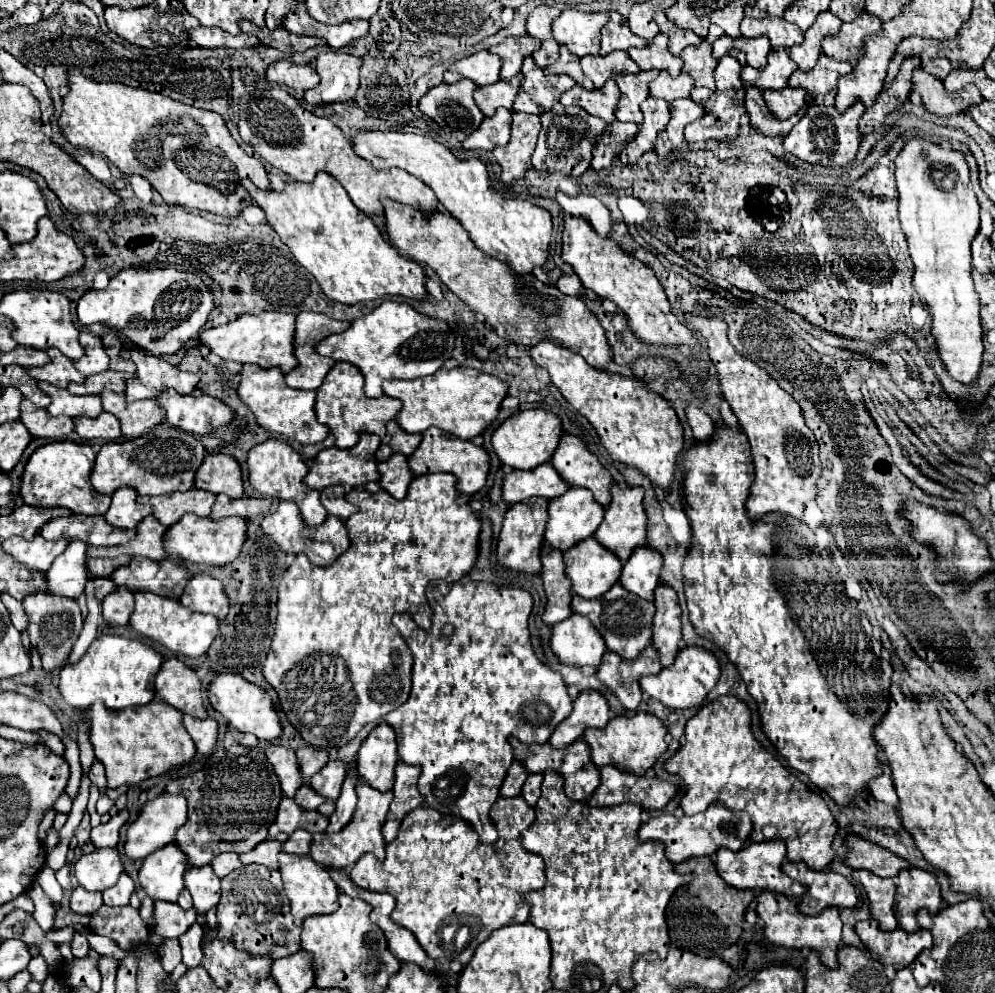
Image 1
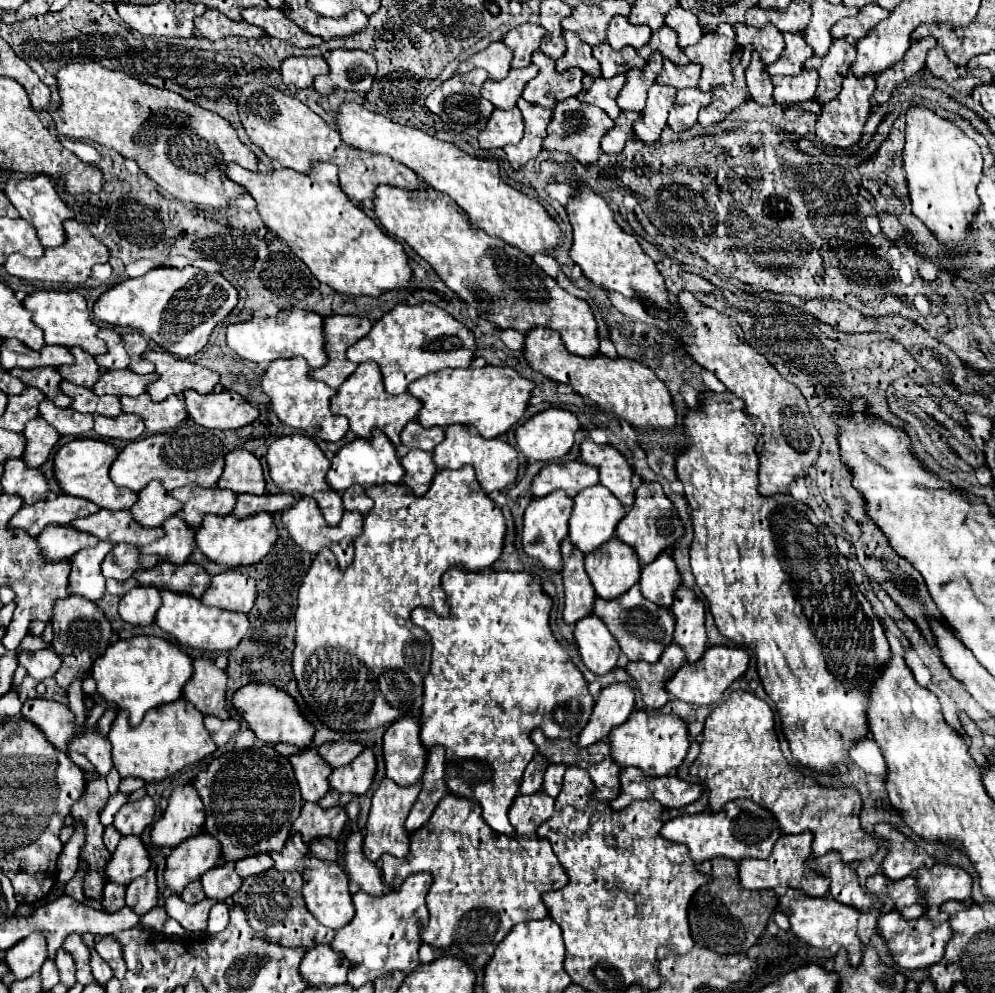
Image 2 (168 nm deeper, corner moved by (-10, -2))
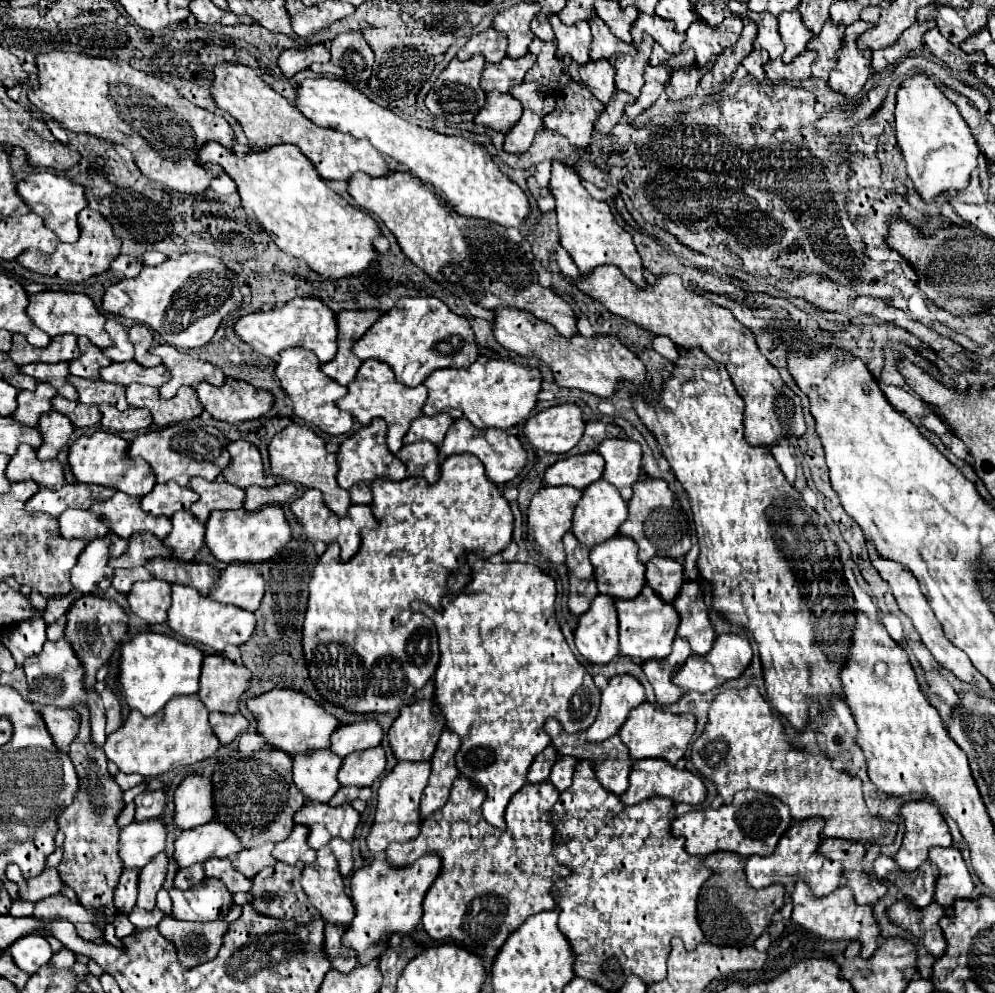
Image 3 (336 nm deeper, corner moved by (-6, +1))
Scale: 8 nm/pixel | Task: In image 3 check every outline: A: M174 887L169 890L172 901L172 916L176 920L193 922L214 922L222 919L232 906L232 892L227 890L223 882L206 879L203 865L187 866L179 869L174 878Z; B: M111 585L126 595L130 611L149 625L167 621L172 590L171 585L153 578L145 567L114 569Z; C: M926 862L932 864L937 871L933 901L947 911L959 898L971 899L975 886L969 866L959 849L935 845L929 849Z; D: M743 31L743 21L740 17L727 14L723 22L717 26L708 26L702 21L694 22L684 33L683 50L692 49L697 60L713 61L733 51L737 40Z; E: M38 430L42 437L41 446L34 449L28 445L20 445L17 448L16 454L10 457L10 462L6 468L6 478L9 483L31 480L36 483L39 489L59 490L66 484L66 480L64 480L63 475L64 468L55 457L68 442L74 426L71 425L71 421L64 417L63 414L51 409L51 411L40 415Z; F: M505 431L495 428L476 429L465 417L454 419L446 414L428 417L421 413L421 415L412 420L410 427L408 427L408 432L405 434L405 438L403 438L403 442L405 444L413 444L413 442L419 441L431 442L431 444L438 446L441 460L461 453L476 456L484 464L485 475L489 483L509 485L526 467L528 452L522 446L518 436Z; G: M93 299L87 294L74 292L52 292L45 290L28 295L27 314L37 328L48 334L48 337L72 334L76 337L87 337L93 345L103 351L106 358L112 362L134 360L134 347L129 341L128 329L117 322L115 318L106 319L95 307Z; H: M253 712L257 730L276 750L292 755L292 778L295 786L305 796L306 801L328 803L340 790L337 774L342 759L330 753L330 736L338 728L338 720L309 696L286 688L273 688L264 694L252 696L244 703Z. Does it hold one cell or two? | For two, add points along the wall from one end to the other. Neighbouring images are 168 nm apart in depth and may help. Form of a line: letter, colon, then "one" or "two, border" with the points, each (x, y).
A: two, border (205, 878), (192, 888), (178, 889), (173, 887)
B: two, border (152, 578), (137, 581), (126, 595)
C: one
D: one
E: two, border (35, 449), (34, 454), (39, 459), (54, 459)
F: two, border (454, 419), (445, 433), (438, 447)
G: two, border (106, 319), (103, 328), (109, 336), (111, 344), (102, 350)
H: two, border (327, 749), (313, 749), (292, 755)

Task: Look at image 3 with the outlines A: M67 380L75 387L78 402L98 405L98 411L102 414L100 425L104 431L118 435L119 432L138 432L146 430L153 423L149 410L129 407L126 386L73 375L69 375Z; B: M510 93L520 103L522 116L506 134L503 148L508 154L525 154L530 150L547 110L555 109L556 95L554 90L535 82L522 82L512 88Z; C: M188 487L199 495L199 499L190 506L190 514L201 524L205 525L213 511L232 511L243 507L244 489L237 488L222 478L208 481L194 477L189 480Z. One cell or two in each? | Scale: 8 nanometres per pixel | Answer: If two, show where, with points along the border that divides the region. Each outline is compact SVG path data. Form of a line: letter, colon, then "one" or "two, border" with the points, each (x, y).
A: two, border (98, 405), (105, 402), (119, 410), (128, 407)
B: one
C: one

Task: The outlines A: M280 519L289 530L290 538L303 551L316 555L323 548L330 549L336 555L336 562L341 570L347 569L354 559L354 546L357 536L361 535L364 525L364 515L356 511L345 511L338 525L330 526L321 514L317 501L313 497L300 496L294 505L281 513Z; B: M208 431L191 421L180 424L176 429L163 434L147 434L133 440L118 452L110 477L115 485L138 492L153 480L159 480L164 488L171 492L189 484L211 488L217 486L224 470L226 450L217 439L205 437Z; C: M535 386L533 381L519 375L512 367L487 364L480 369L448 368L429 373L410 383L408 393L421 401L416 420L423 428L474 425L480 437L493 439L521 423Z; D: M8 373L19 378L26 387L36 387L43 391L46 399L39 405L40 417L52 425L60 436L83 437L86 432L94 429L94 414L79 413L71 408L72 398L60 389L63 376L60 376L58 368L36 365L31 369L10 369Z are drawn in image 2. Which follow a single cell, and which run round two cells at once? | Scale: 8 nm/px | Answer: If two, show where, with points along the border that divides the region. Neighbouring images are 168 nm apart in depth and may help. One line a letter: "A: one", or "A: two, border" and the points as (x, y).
A: one
B: one
C: one
D: two, border (46, 398), (52, 400), (58, 406), (70, 407)

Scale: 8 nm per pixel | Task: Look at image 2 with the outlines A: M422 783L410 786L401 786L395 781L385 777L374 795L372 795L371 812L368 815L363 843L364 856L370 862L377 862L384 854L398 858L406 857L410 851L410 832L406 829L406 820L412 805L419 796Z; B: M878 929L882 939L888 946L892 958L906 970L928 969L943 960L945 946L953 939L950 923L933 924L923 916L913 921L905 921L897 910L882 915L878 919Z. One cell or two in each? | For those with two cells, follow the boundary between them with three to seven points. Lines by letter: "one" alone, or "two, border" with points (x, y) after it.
A: one
B: one

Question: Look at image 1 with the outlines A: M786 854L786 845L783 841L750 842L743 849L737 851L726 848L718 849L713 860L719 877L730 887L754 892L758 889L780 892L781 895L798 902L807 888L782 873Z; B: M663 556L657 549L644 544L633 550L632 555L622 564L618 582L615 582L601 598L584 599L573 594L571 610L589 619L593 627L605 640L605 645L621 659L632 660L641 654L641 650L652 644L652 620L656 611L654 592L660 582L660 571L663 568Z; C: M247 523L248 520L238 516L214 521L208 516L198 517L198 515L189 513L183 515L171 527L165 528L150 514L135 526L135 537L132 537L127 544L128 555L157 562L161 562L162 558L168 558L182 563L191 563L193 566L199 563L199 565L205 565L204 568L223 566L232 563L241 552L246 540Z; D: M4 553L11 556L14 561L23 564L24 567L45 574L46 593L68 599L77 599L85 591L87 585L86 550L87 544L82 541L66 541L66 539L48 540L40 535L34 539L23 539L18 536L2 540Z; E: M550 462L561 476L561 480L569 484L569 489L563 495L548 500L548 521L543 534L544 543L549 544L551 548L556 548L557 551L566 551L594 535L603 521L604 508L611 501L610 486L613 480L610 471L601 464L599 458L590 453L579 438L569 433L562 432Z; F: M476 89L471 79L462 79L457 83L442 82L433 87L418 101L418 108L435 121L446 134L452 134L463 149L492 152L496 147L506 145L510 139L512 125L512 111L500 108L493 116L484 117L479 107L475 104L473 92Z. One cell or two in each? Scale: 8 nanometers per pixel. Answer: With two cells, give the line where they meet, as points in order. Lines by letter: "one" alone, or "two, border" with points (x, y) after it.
A: one
B: two, border (617, 582), (632, 593), (652, 601)
C: two, border (166, 528), (162, 536), (162, 545), (166, 557)
D: two, border (68, 542), (55, 558), (44, 573)
E: two, border (569, 486), (583, 486), (604, 507)
F: two, border (484, 117), (480, 124), (461, 143)

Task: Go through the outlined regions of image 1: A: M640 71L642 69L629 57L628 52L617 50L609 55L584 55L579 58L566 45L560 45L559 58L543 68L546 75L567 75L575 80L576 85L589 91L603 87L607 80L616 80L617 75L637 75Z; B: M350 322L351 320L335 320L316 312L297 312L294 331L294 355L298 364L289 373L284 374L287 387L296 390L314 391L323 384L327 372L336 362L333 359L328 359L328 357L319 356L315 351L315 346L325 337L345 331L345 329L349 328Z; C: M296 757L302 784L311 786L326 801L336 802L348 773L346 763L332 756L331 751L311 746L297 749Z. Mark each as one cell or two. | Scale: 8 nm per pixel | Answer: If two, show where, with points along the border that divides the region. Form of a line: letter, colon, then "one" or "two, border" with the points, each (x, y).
A: two, border (580, 58), (579, 63), (582, 72), (596, 87)
B: one
C: two, border (331, 755), (328, 761), (309, 779), (308, 784)

